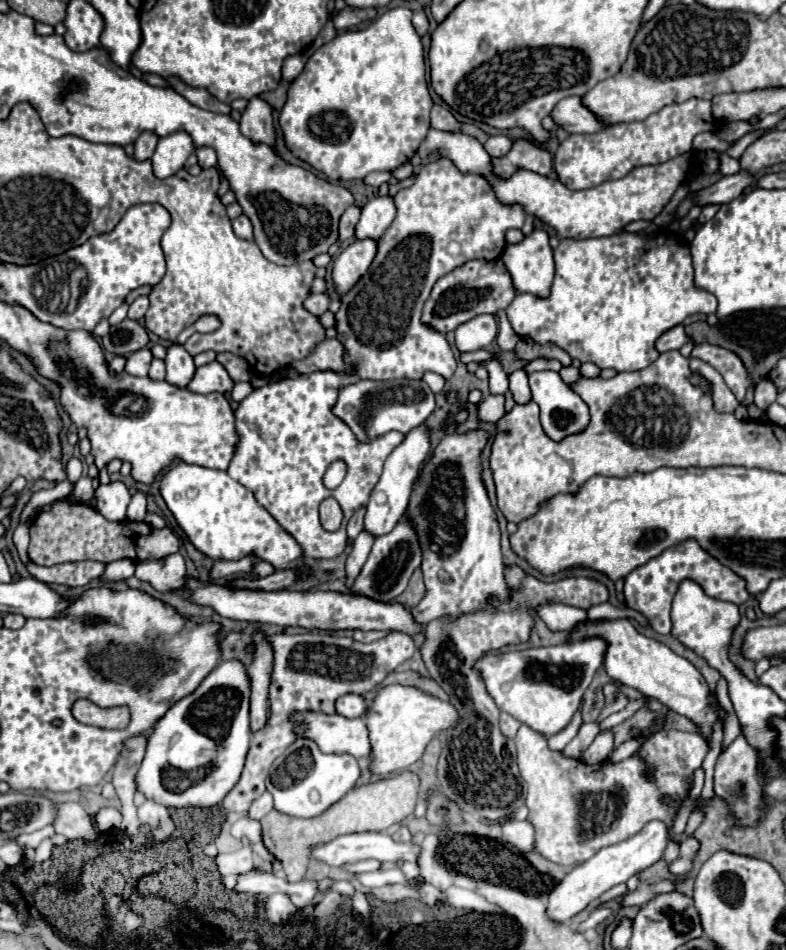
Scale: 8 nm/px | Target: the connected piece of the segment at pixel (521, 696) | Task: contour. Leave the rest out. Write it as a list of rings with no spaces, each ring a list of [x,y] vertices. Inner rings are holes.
[[[588,637],[554,647],[484,655],[476,667],[482,671],[488,695],[494,699],[500,711],[510,713],[520,723],[542,733],[544,737],[552,737],[572,721],[584,691],[604,663],[606,649],[608,643],[602,637]]]

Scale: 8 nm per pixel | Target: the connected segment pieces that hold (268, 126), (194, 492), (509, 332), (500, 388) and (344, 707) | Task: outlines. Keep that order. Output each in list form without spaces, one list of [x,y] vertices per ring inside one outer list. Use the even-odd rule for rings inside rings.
[[[260,97],[250,99],[250,103],[240,119],[240,131],[252,143],[256,143],[256,145],[264,143],[276,151],[276,129],[274,129],[272,107],[264,99],[260,99]]]
[[[180,461],[162,473],[158,491],[190,543],[200,553],[212,559],[242,559],[248,553],[256,553],[276,569],[302,569],[304,557],[300,545],[272,521],[266,509],[256,505],[252,491],[244,489],[238,481],[232,481],[224,471]]]
[[[502,311],[502,313],[498,313],[498,319],[500,319],[500,325],[498,325],[496,343],[498,343],[500,351],[512,351],[512,349],[514,349],[514,345],[516,345],[516,341],[518,341],[520,337],[514,333],[514,329],[512,329],[512,325],[508,323],[508,319],[506,319],[504,311]]]
[[[499,360],[487,362],[486,368],[489,373],[490,393],[503,395],[508,390],[508,376]]]
[[[350,693],[348,697],[340,697],[340,701],[336,701],[336,711],[348,719],[358,719],[366,715],[368,703],[360,695]]]

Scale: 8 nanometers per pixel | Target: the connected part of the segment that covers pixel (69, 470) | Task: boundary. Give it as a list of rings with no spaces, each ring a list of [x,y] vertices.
[[[70,459],[68,465],[66,465],[66,475],[68,475],[68,481],[72,485],[76,485],[76,481],[80,479],[82,475],[82,461],[80,459]]]

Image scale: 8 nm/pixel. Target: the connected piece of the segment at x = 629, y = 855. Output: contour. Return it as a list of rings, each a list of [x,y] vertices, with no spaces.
[[[650,821],[644,825],[644,829],[630,839],[608,845],[596,853],[596,857],[588,859],[586,863],[572,869],[552,891],[550,891],[550,903],[548,903],[548,917],[554,921],[570,921],[576,913],[586,909],[588,903],[598,899],[602,893],[612,889],[618,883],[626,883],[632,875],[638,875],[640,871],[648,869],[650,865],[658,863],[662,859],[662,853],[668,845],[668,833],[670,827],[664,821]]]

